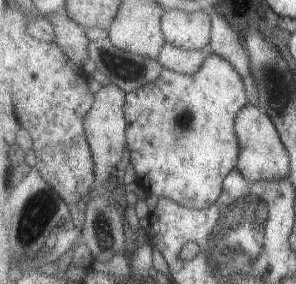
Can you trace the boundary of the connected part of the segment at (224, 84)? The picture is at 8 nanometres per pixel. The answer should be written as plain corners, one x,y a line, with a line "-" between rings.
215,52
209,56
198,74
183,74
166,69
156,82
128,93
126,111
131,123
129,146
148,193
155,193
160,198
172,198
192,209
208,209
216,205
224,195
228,176
240,164
242,142
236,126
239,116
250,104
248,86
242,72
230,60

